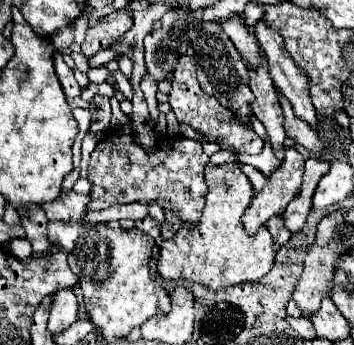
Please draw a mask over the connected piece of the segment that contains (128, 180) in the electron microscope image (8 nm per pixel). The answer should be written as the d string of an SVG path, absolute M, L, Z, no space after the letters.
M110 131L104 141L96 143L90 157L88 181L92 187L88 209L100 211L122 203L142 201L148 205L150 201L158 201L162 209L170 209L172 213L180 215L182 223L196 225L204 209L206 163L208 155L204 153L200 141L186 137L162 137L158 147L148 153L134 141L134 137Z

